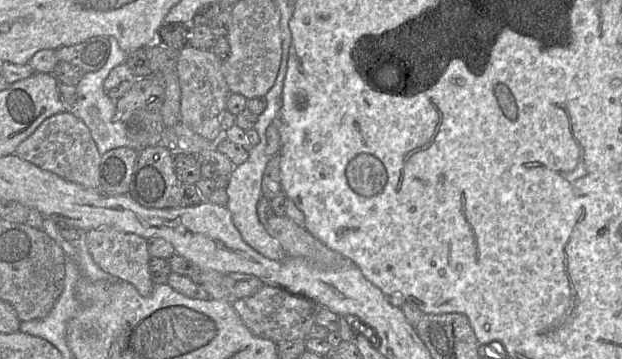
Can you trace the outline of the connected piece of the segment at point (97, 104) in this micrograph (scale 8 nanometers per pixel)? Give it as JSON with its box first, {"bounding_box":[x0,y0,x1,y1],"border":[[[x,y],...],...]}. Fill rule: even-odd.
{"bounding_box":[70,36,143,155],"border":[[[109,36],[108,40],[110,43],[110,55],[106,64],[98,71],[82,74],[80,81],[75,86],[77,93],[75,108],[70,113],[74,114],[87,126],[100,155],[119,147],[127,147],[140,151],[143,149],[143,146],[129,138],[122,123],[116,120],[116,101],[112,100],[104,92],[103,84],[105,79],[114,67],[124,63],[127,54],[122,50],[115,37]]]}

